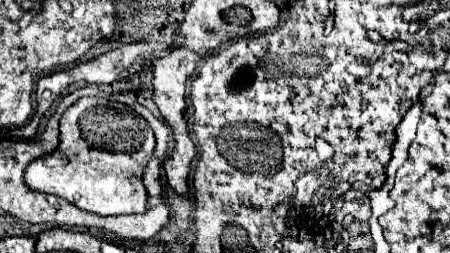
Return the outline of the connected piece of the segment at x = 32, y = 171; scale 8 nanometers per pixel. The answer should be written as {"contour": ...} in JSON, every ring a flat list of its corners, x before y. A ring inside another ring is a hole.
{"contour":[[84,97,70,105,60,119,60,145,56,151,34,159,24,169,24,183,32,191,58,195,80,209,100,213,100,215,128,215,128,213,144,213,146,209,146,189,140,181,144,165,154,151,154,137,144,141,144,149,136,149,136,153,112,153,112,149,92,149,88,141,84,141,84,133,80,133,80,117,84,113]]}

